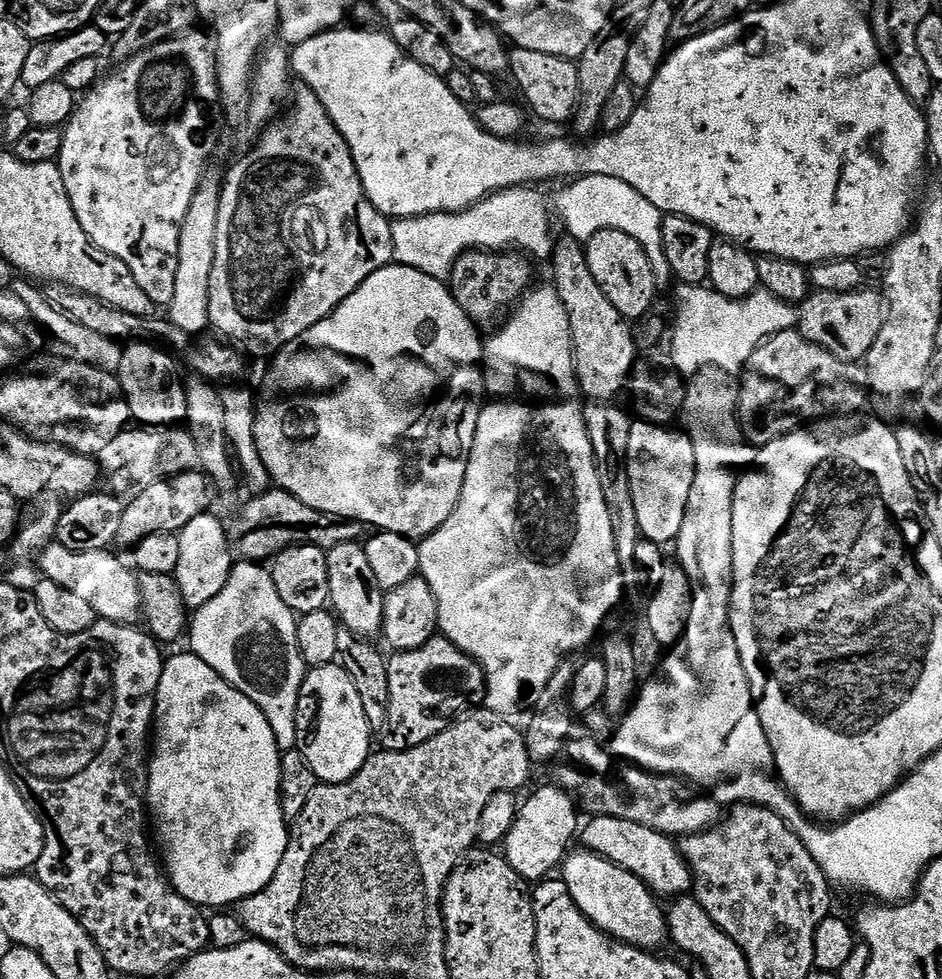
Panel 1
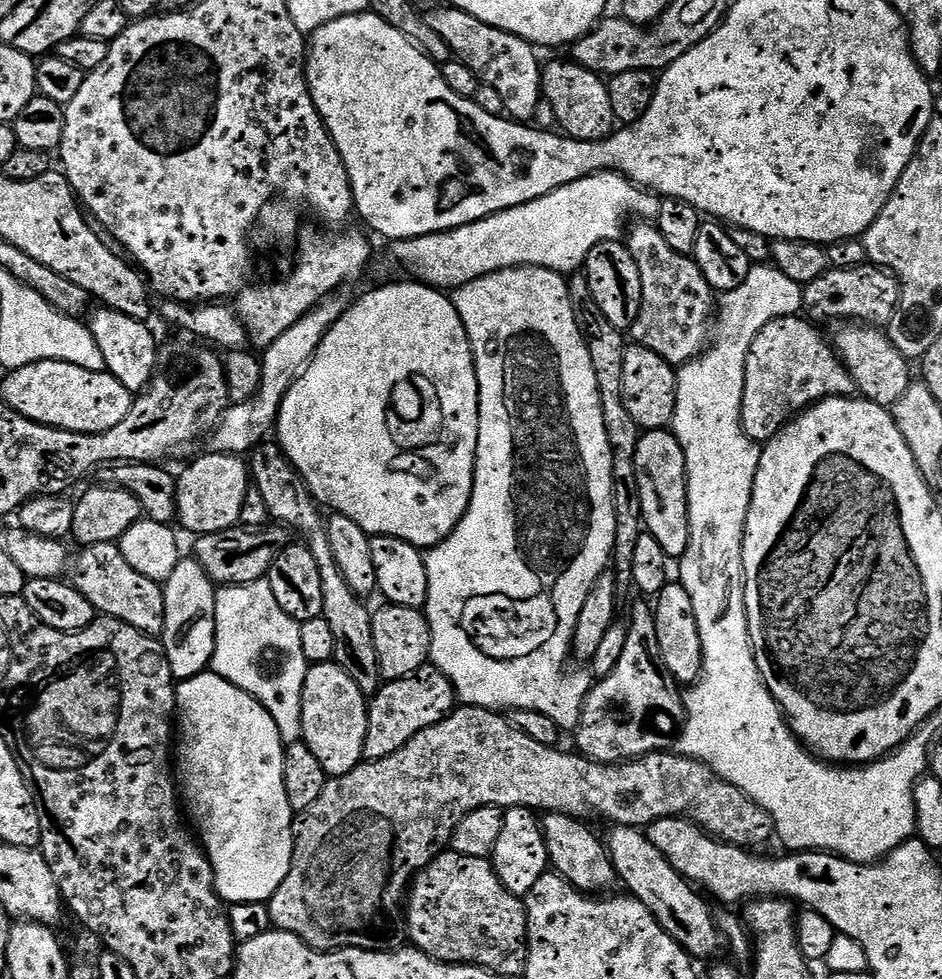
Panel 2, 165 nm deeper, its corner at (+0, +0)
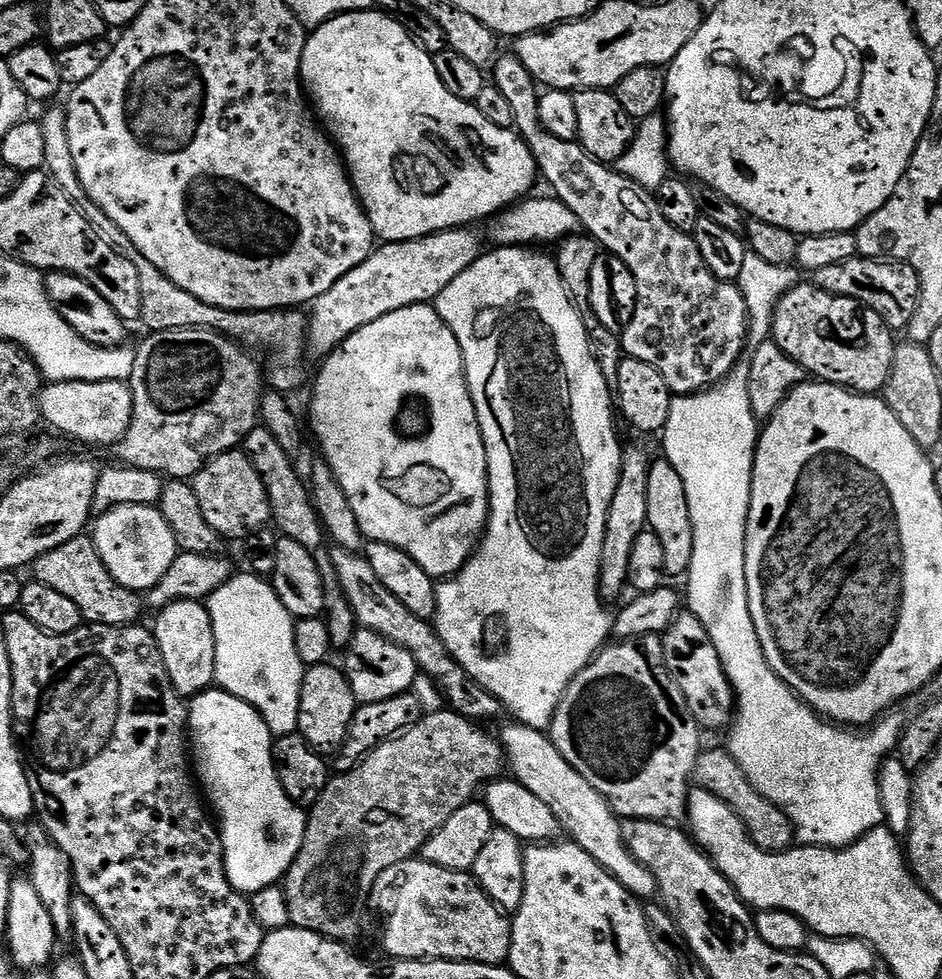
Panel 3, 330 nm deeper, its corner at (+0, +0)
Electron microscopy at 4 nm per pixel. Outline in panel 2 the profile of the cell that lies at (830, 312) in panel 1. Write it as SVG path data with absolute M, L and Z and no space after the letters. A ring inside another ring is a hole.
M871 262L857 268L832 268L814 278L814 282L803 285L803 289L803 311L812 322L832 320L886 326L894 318L900 304L900 284L895 276Z

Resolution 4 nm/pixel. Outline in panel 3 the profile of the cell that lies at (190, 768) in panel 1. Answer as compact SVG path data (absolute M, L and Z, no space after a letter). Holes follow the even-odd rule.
M213 686L191 697L187 710L186 732L194 753L194 772L214 816L216 811L215 819L218 821L220 841L224 847L224 869L228 881L237 892L245 894L257 892L271 884L280 884L296 861L298 850L302 850L308 817L305 809L295 804L286 794L286 790L282 790L282 782L278 778L272 757L272 731L260 716L260 711L219 686Z

